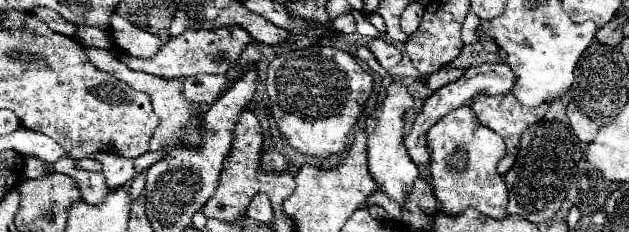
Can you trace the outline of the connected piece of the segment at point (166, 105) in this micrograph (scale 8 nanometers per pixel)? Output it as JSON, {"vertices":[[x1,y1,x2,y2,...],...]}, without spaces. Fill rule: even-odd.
{"vertices":[[85,47,85,55,89,57,89,61,91,61,97,69,101,69,101,71,113,75,115,79,119,79,119,81,127,83,129,87,133,87,133,89,137,89,137,91,143,91,143,93,147,93,147,95,151,97,153,111,155,111,155,113,159,115,159,119,161,119,161,125,157,127,157,131,153,133,153,139,151,139,151,143,149,143,151,151,157,151,157,149,163,149,163,147,173,149,173,147,181,147,181,145,197,145,197,141,199,141,199,129,197,129,197,127,199,127,199,123,201,123,201,119,197,117,197,113,199,113,201,107,195,105,195,103,189,103,187,99,181,99,181,79,163,79,163,77,157,77,157,75,131,71,131,69,125,67,117,57,113,57,111,51,107,51,107,49]]}

